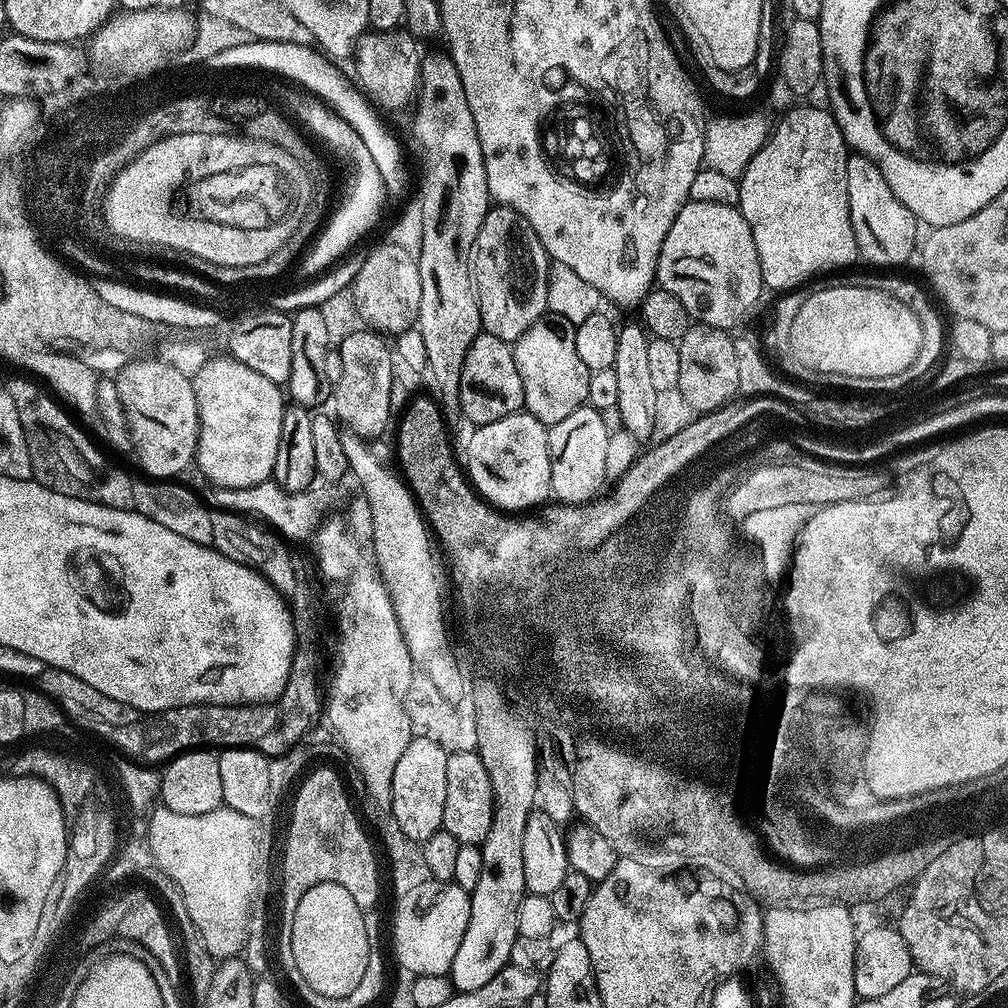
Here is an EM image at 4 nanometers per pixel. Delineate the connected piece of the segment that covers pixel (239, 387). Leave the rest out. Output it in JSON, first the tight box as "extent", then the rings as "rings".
{"extent":[192,358,286,489],"rings":[[[225,358],[208,360],[202,370],[198,370],[192,380],[192,389],[196,391],[196,401],[200,411],[200,443],[197,445],[195,463],[221,489],[254,487],[264,480],[272,480],[276,471],[278,442],[282,438],[282,418],[286,399],[281,385],[262,378],[258,370],[250,370],[242,362]]]}

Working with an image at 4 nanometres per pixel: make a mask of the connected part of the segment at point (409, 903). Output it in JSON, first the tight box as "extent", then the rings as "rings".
{"extent":[392,878,470,976],"rings":[[[429,878],[395,902],[392,940],[396,943],[396,956],[401,966],[412,976],[451,973],[454,954],[458,954],[462,934],[466,934],[466,926],[470,922],[470,893],[454,882]]]}

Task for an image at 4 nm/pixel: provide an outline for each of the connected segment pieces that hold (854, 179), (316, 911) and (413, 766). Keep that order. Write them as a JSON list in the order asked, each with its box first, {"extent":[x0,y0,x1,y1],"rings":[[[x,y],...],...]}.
[{"extent":[846,155,918,270],"rings":[[[849,155],[846,162],[846,194],[850,202],[850,222],[854,226],[856,250],[859,259],[865,260],[865,265],[892,270],[900,266],[896,264],[906,263],[911,256],[913,259],[918,248],[916,216],[909,208],[902,206],[902,202],[898,202],[894,190],[890,190],[890,182],[882,178],[882,170],[870,158]]]},{"extent":[293,882,369,996],"rings":[[[322,882],[306,890],[302,902],[298,902],[293,922],[293,946],[296,960],[300,960],[300,972],[312,980],[312,988],[320,988],[328,996],[348,992],[360,980],[360,972],[364,972],[364,936],[369,931],[364,915],[358,910],[358,902],[350,898],[346,886]]]},{"extent":[393,738,448,842],"rings":[[[431,738],[413,739],[406,746],[393,774],[393,816],[405,837],[423,842],[443,829],[442,810],[446,810],[446,758],[448,752]]]}]

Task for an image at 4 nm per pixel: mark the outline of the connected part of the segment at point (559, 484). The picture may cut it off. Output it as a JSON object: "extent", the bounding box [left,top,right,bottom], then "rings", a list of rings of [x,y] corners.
{"extent":[548,406,610,504],"rings":[[[585,406],[574,410],[562,422],[548,428],[548,449],[550,450],[551,495],[566,504],[582,504],[593,499],[598,492],[598,472],[605,470],[601,460],[610,450],[608,424],[605,413],[597,408]]]}

